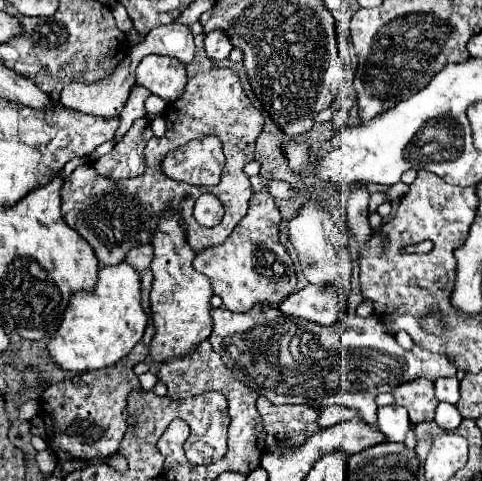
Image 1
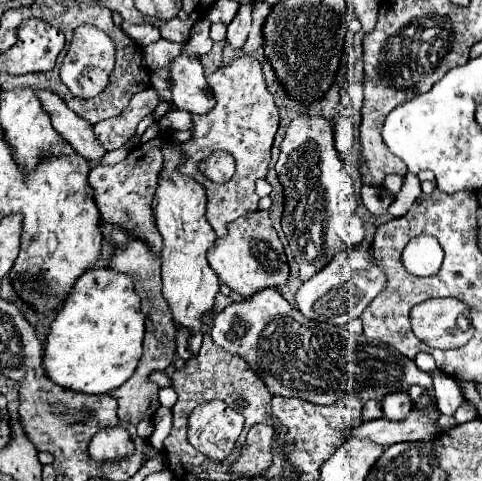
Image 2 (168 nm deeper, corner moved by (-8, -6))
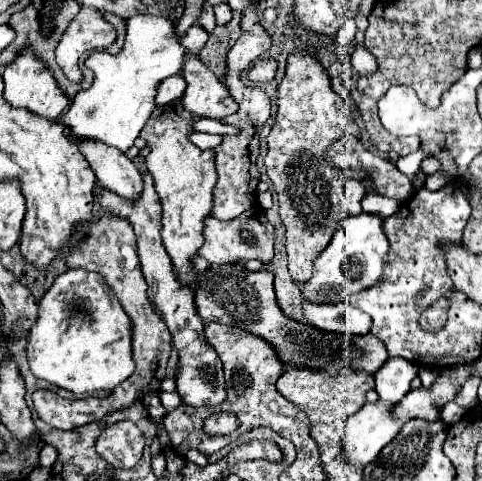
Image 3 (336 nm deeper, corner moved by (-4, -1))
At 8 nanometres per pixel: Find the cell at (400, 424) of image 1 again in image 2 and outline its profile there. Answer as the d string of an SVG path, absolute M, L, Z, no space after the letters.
M408 389L386 395L382 399L382 409L384 409L384 417L392 421L402 421L412 409L412 399L408 395Z

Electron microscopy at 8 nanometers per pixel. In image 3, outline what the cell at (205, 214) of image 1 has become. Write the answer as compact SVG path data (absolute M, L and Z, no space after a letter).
M252 208L228 222L210 216L204 222L204 240L206 242L200 248L200 256L206 258L210 264L238 264L244 260L260 260L262 264L270 264L274 258L274 228L260 208Z

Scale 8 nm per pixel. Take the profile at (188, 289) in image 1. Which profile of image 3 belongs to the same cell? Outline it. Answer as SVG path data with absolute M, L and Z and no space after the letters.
M180 100L170 102L152 112L150 120L146 122L140 138L150 146L150 154L146 156L148 172L154 178L154 188L162 202L162 242L172 260L176 280L196 290L198 286L198 272L194 268L194 256L204 246L204 220L212 214L212 188L216 184L216 170L214 170L214 150L202 150L188 140L192 132L192 114L186 112Z

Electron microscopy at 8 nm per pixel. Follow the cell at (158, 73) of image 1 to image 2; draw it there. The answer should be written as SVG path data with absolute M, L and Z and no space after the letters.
M178 55L170 65L172 73L172 99L178 109L192 115L204 115L214 109L216 99L208 91L204 67L198 57Z

